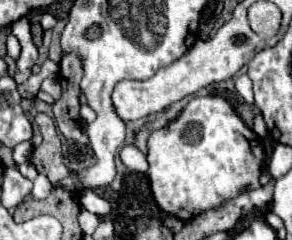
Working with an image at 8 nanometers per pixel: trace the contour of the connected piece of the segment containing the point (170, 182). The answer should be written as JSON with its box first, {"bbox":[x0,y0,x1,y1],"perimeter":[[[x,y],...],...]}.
{"bbox":[149,95,265,221],"perimeter":[[[209,95],[209,97],[197,97],[195,111],[183,111],[171,125],[167,125],[165,137],[151,137],[149,161],[151,161],[149,181],[155,201],[163,211],[187,221],[203,211],[219,207],[221,203],[237,197],[243,191],[261,187],[259,175],[263,171],[265,153],[259,137],[241,121],[241,117],[233,111],[233,107],[223,97]]]}

